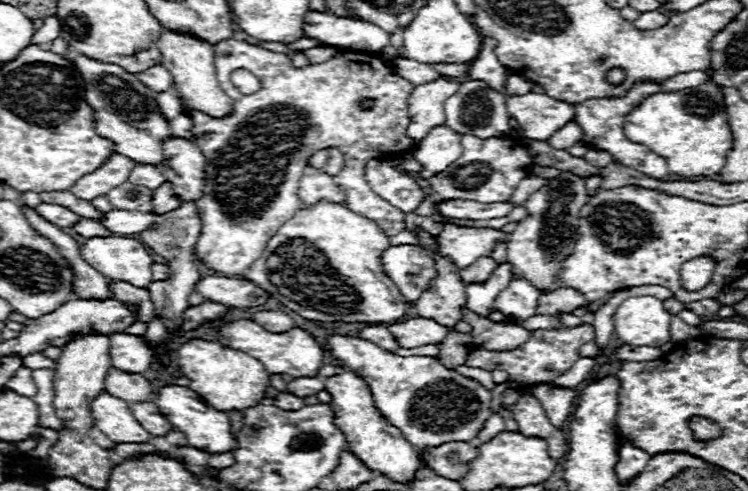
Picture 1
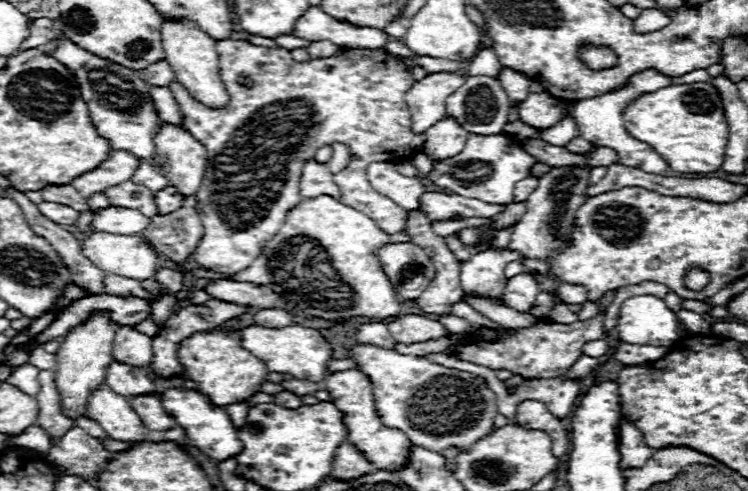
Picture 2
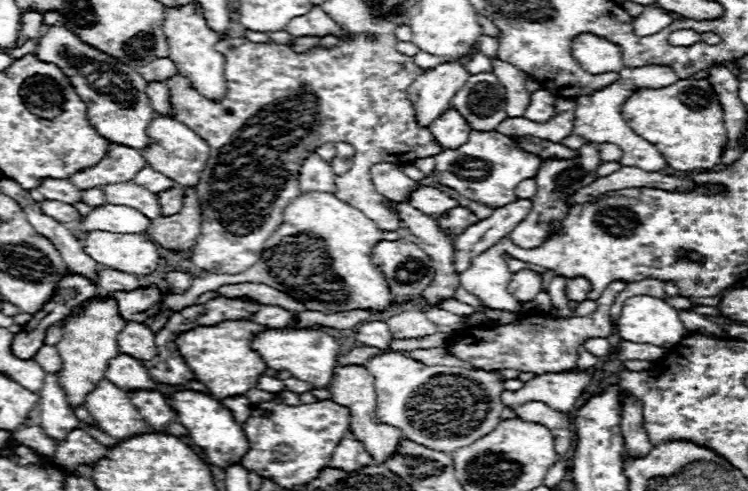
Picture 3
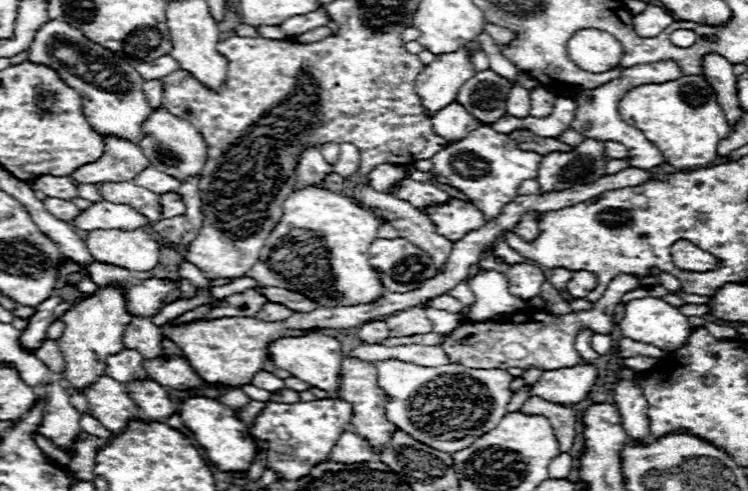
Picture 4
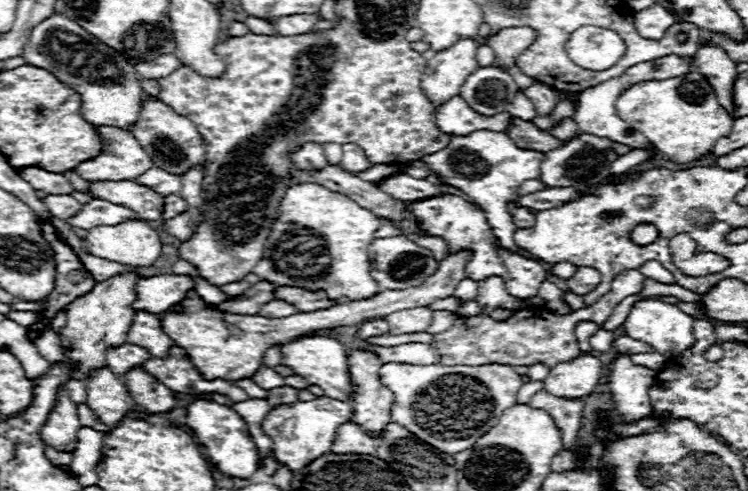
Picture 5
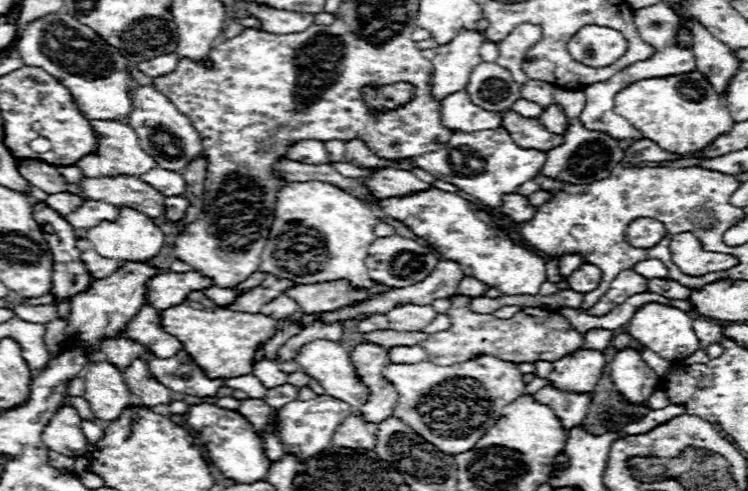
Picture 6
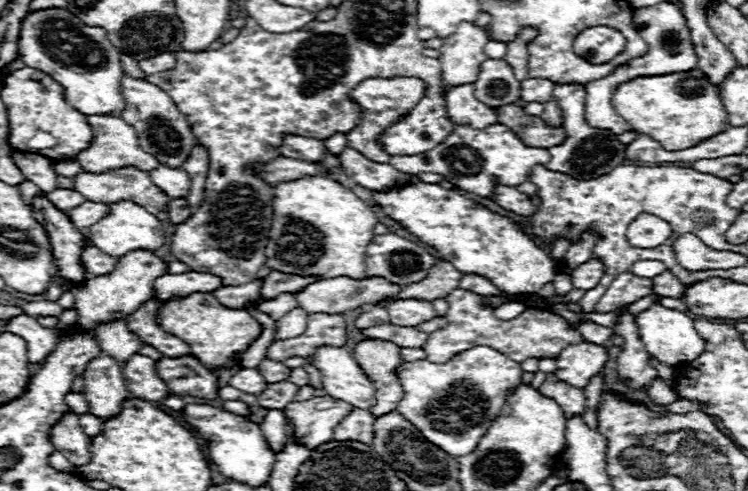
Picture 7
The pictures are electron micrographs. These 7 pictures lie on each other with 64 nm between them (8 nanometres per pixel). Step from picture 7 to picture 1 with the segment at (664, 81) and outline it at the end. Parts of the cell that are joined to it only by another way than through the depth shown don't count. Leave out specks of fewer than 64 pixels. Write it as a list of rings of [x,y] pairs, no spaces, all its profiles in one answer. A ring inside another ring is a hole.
[[[712,82],[678,92],[658,92],[644,98],[630,114],[626,114],[624,132],[630,140],[646,144],[652,152],[664,156],[670,172],[680,176],[718,174],[726,162],[726,152],[732,146],[722,92]]]

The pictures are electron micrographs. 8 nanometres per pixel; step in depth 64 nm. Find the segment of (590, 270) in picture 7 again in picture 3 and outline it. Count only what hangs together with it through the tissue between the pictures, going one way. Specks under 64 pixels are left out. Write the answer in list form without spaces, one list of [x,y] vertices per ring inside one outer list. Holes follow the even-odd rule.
[[[576,276],[576,278],[570,278],[566,282],[566,296],[568,296],[568,300],[584,302],[588,292],[590,292],[590,282],[584,276]]]

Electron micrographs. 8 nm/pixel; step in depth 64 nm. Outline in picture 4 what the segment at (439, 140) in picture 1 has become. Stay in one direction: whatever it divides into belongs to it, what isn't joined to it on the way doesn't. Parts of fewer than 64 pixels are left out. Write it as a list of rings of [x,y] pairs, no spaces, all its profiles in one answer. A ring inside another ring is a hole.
[[[456,100],[450,102],[446,108],[438,110],[432,118],[432,124],[434,130],[446,136],[448,142],[462,140],[462,136],[468,136],[474,128],[482,126],[482,122],[472,118],[470,112],[466,112],[466,108],[462,108],[462,104],[458,104]]]

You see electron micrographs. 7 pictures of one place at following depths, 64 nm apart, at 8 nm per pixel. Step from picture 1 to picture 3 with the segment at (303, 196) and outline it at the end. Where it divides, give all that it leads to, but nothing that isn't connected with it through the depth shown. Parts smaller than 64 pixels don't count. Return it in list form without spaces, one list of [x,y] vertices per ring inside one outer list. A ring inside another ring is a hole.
[[[310,152],[308,158],[302,162],[302,168],[300,168],[300,174],[298,174],[300,190],[302,192],[312,192],[312,190],[336,192],[334,176],[336,174],[332,172],[330,164],[324,162],[316,152]]]

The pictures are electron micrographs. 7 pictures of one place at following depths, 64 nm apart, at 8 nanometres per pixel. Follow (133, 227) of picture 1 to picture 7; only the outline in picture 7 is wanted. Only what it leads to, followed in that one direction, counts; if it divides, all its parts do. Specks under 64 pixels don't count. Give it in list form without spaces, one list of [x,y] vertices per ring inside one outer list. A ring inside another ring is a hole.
[[[86,200],[84,204],[80,204],[80,206],[72,208],[72,210],[68,210],[66,216],[70,216],[70,220],[72,220],[72,224],[74,224],[76,228],[90,228],[90,226],[96,224],[102,216],[106,216],[106,212],[108,212],[106,204],[98,204],[98,202]]]

